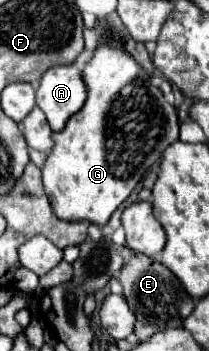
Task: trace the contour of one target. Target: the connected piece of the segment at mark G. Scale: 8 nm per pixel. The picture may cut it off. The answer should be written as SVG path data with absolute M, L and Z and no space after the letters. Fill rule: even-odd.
M99 46L91 62L83 70L87 84L87 100L83 108L73 114L61 132L53 134L55 148L49 152L43 170L43 186L53 206L53 214L65 222L91 222L105 226L111 214L127 200L131 190L143 178L147 168L159 162L169 144L179 140L179 118L173 104L165 102L159 88L149 80L149 74L133 64L133 58L125 50Z

